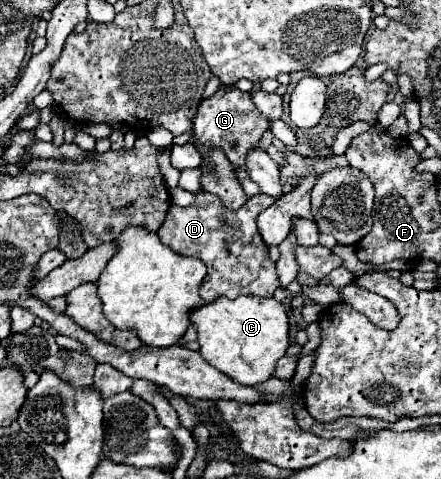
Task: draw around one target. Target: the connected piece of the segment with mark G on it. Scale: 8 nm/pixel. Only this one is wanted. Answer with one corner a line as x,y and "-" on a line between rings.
220,85
220,89
204,99
198,105
198,113
194,117
194,137
204,145
204,147
220,147
226,157
232,161
234,167
244,165
244,155
248,147
258,145
262,133
268,129
268,121
264,115
254,107
252,95
238,91
232,85

